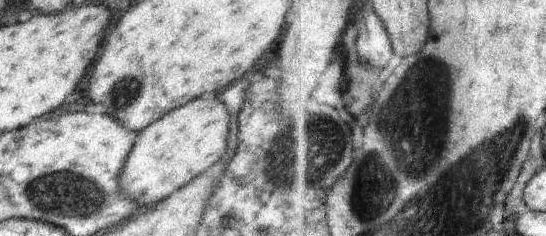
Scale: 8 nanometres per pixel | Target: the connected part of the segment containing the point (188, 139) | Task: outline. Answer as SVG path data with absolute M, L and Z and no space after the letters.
M217 97L195 99L147 125L142 131L138 132L134 147L130 149L130 153L126 157L126 163L120 171L118 187L120 187L122 195L132 197L136 203L140 203L142 208L151 207L173 194L177 189L184 187L202 173L206 173L225 154L229 125L230 113L228 113L226 105Z

